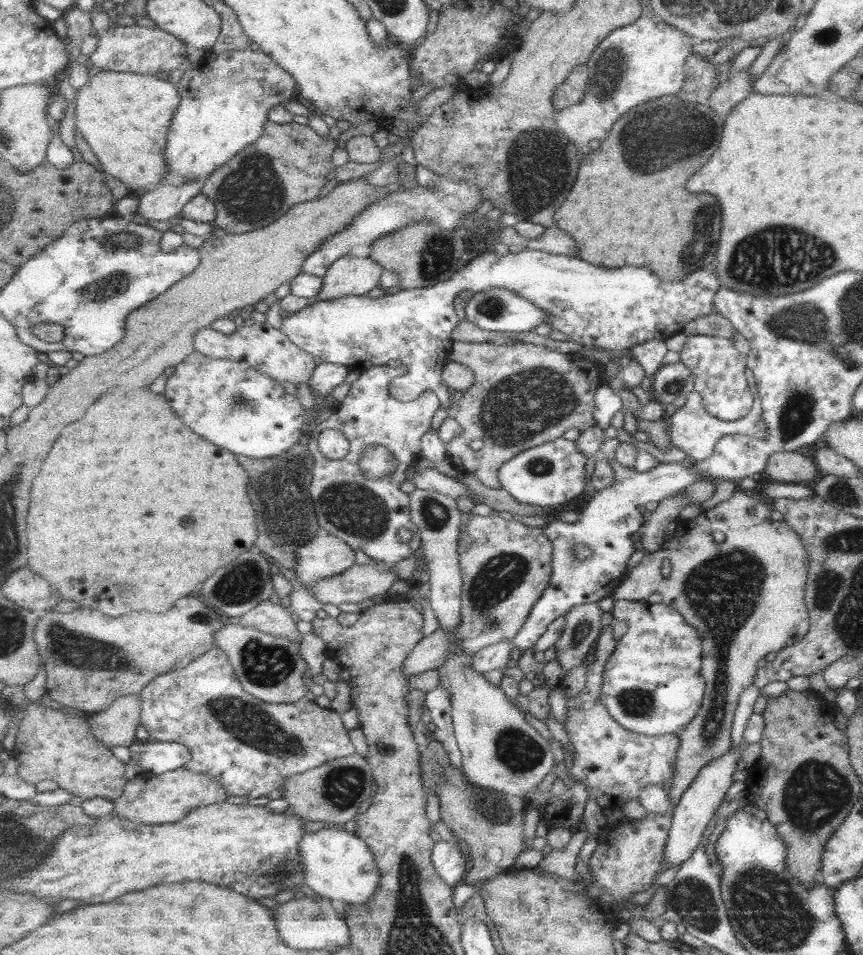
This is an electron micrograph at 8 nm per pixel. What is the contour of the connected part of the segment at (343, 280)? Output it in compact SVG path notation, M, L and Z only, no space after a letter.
M351 254L337 260L324 277L324 288L319 294L322 301L352 295L368 295L381 287L386 268L378 260Z

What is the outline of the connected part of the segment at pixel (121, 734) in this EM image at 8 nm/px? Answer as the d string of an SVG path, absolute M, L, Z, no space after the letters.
M142 694L121 696L108 710L95 714L89 721L101 743L108 745L111 749L115 746L130 748L140 742L138 728L143 725L143 696Z

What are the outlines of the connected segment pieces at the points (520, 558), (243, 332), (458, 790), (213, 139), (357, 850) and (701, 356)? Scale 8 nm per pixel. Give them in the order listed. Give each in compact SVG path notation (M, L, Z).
M460 496L456 501L463 512L472 516L460 536L460 566L465 585L463 623L457 636L461 646L475 655L485 648L519 636L553 581L555 544L547 535L546 527L527 526L523 521L505 514L473 514L476 502L468 496Z
M268 322L255 323L252 326L244 326L236 330L234 335L226 335L224 332L211 328L204 328L196 335L194 340L195 350L214 358L214 360L236 360L236 362L248 363L255 366L260 372L274 377L283 384L293 382L310 385L312 377L316 374L316 358L310 352L303 350L295 344L282 328L274 328Z
M438 739L430 742L428 746L422 746L423 758L423 778L428 794L435 792L440 798L442 821L454 834L464 840L470 847L473 865L468 871L468 876L464 882L466 885L474 885L482 881L489 881L508 869L517 867L517 858L527 851L526 848L526 798L506 794L491 788L482 788L481 785L473 784L467 779L464 768L459 768L451 761L451 752L448 752L446 745Z
M246 48L223 53L208 50L198 62L193 63L192 68L185 71L178 88L182 102L169 136L167 161L173 174L179 174L184 182L189 182L199 178L207 180L219 168L258 143L266 135L271 110L297 99L300 86L295 76L273 56L262 50Z
M341 827L322 828L302 839L300 850L303 853L306 882L319 896L335 900L338 904L364 906L379 894L382 870L367 841L356 833L346 832Z
M704 334L687 336L681 358L693 372L697 392L702 394L708 413L723 421L736 421L746 416L753 405L753 396L744 374L747 358L736 350L732 341Z

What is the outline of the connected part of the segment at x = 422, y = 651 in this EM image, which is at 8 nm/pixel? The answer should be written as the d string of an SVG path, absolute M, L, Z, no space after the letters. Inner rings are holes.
M440 629L435 636L422 639L405 662L405 673L411 678L418 673L440 669L449 659L448 634Z

